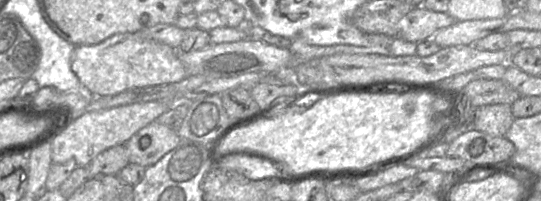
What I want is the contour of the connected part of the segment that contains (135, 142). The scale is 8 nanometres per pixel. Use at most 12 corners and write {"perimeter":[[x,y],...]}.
{"perimeter":[[153,121],[124,147],[148,167],[176,148],[176,131]]}

